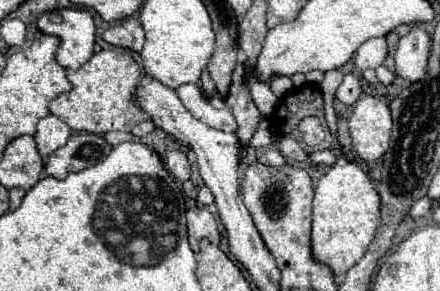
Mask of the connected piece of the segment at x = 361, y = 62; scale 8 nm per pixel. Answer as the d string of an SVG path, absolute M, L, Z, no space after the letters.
M370 38L366 40L354 54L354 66L358 70L366 70L366 68L378 68L384 58L388 54L388 48L386 48L386 40L384 38Z

